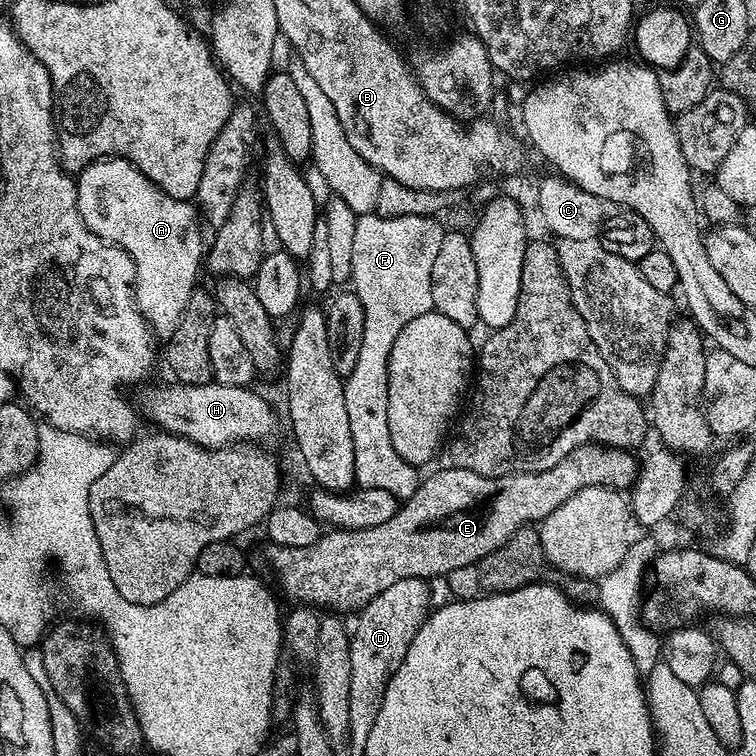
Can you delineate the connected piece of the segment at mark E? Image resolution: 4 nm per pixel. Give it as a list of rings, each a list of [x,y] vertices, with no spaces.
[[[587,444],[578,450],[574,450],[566,458],[562,458],[562,462],[558,462],[558,466],[541,472],[511,472],[505,476],[483,476],[482,474],[474,474],[474,470],[447,466],[448,468],[434,473],[433,476],[425,475],[421,479],[420,485],[414,490],[414,494],[401,503],[400,509],[396,511],[394,518],[390,518],[390,522],[381,522],[379,526],[370,526],[366,530],[346,530],[345,528],[328,530],[320,535],[318,542],[314,542],[314,546],[291,548],[290,546],[278,546],[277,544],[269,543],[267,545],[268,564],[272,567],[272,572],[276,575],[276,580],[280,583],[281,590],[290,599],[296,600],[292,602],[297,605],[321,606],[320,604],[325,604],[328,607],[325,609],[331,610],[333,613],[352,614],[366,607],[374,598],[378,598],[378,594],[382,594],[382,590],[394,586],[394,582],[402,582],[402,578],[418,578],[419,580],[430,581],[433,576],[447,577],[452,570],[456,570],[460,566],[479,565],[480,560],[486,558],[486,554],[498,550],[498,546],[502,546],[518,529],[539,525],[541,520],[546,519],[550,514],[554,514],[554,510],[558,510],[558,506],[562,502],[566,502],[566,498],[570,498],[570,494],[578,494],[578,490],[582,490],[586,486],[598,486],[601,484],[607,488],[617,490],[631,489],[632,485],[636,483],[638,471],[638,460],[635,460],[632,456],[635,455],[627,448],[607,448],[605,444]]]

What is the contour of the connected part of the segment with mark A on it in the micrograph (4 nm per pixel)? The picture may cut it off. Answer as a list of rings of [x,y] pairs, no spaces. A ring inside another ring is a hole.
[[[105,158],[88,164],[75,177],[78,194],[78,210],[82,214],[82,222],[95,236],[115,244],[130,254],[136,267],[136,305],[147,324],[152,320],[152,278],[160,280],[160,322],[152,327],[153,333],[161,341],[167,342],[174,334],[182,314],[186,310],[186,302],[190,302],[190,294],[197,287],[196,275],[202,272],[202,244],[200,248],[200,224],[196,221],[196,212],[189,201],[179,200],[166,194],[146,174],[142,174],[129,160]]]

